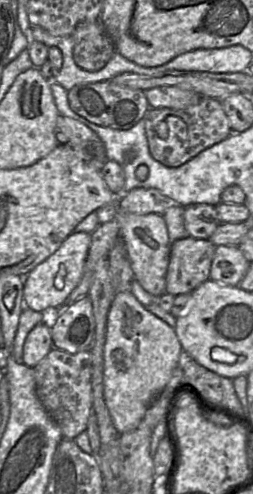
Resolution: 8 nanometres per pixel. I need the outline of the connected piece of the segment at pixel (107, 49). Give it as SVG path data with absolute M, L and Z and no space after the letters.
M100 20L78 23L71 37L75 63L89 72L101 70L116 52Z

